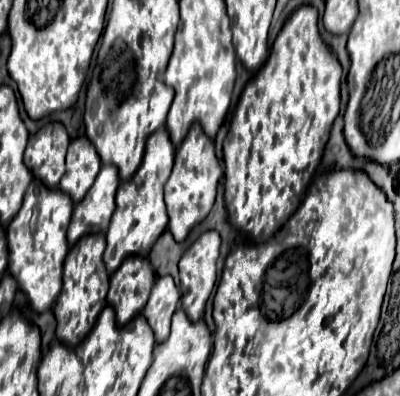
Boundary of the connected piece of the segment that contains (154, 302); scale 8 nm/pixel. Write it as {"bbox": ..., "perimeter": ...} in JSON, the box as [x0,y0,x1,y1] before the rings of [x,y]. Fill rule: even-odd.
{"bbox":[142,277,180,343],"perimeter":[[[158,277],[152,287],[150,299],[142,311],[142,315],[146,317],[148,325],[156,335],[156,343],[162,343],[170,335],[170,319],[178,307],[178,301],[180,301],[180,291],[174,279]]]}

